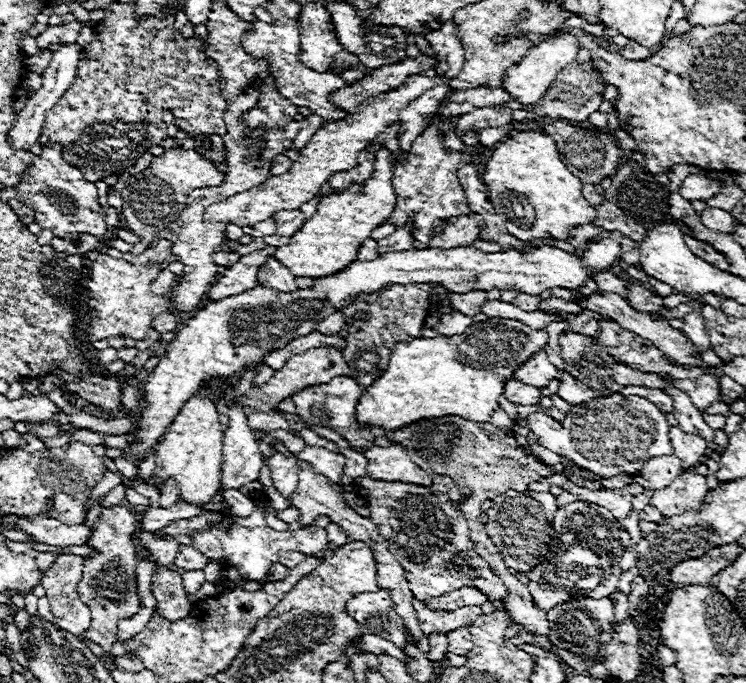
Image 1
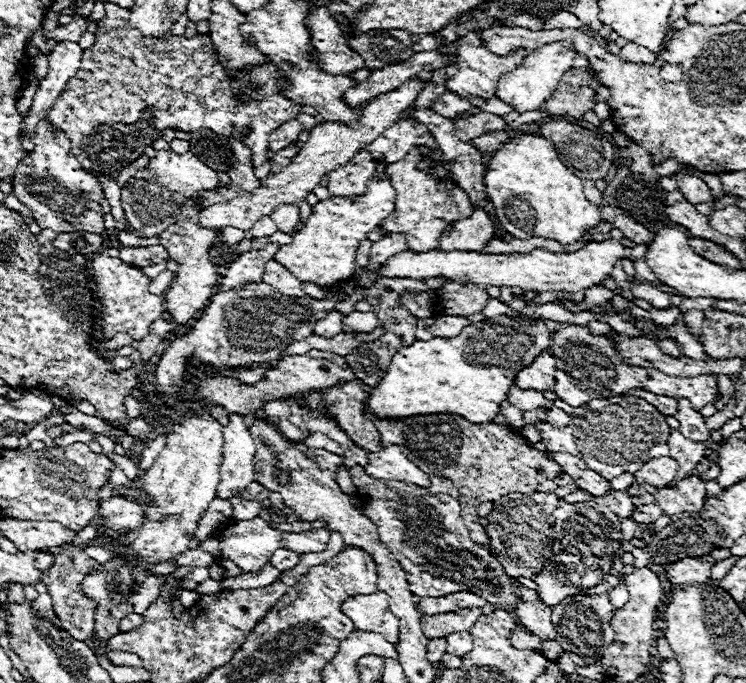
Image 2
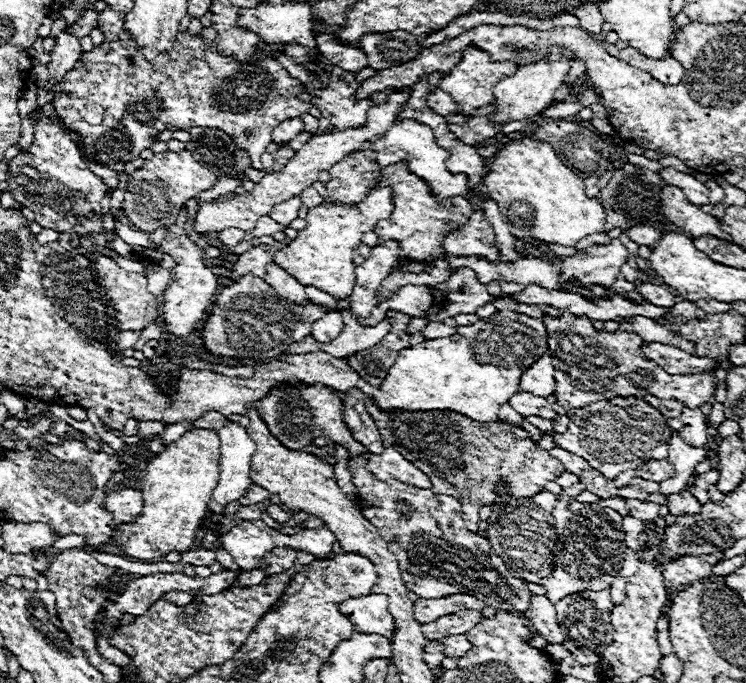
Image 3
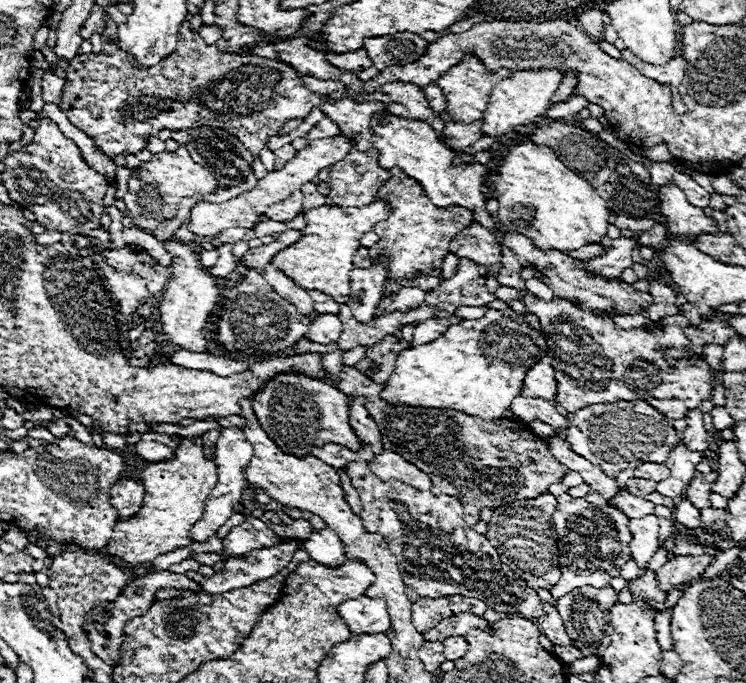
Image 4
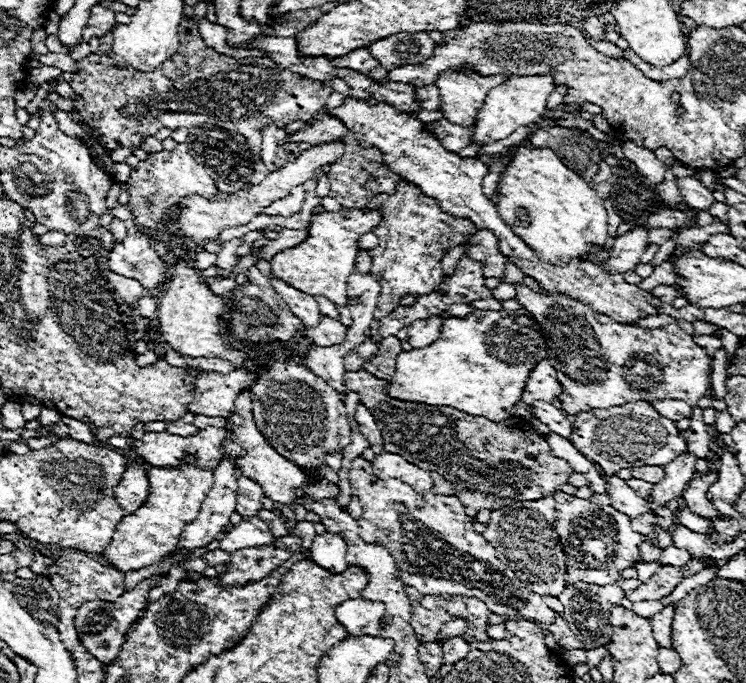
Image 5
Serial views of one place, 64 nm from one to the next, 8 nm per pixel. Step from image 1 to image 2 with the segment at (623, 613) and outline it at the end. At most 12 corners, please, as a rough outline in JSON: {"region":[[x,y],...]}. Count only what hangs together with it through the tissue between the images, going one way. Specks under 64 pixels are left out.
{"region":[[624,585],[609,592],[615,609],[628,601],[629,594]]}

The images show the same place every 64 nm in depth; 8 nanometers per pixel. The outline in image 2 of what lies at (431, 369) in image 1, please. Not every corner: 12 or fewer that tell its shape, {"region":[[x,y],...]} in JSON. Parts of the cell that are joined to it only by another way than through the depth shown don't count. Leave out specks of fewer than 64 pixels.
{"region":[[486,318],[392,358],[378,418],[492,422],[550,344],[544,320]]}

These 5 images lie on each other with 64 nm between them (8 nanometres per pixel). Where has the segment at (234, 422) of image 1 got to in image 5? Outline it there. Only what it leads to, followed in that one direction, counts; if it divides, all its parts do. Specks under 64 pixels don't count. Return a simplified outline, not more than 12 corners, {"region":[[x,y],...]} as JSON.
{"region":[[226,438],[230,460],[214,470],[214,486],[198,516],[182,530],[178,550],[204,548],[236,508],[234,460],[242,448]]}

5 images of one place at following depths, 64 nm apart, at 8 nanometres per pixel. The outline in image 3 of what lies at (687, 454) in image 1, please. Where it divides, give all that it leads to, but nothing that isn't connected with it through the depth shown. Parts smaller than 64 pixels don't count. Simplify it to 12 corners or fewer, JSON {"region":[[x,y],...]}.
{"region":[[672,436],[668,460],[674,476],[660,484],[660,492],[678,494],[692,482],[694,466],[706,450],[690,448]]}

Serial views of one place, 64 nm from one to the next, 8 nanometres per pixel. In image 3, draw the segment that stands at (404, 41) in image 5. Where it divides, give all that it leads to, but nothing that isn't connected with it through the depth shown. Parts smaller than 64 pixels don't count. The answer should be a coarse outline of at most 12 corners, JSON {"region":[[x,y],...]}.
{"region":[[370,34],[360,40],[368,66],[384,70],[414,60],[418,36]]}

